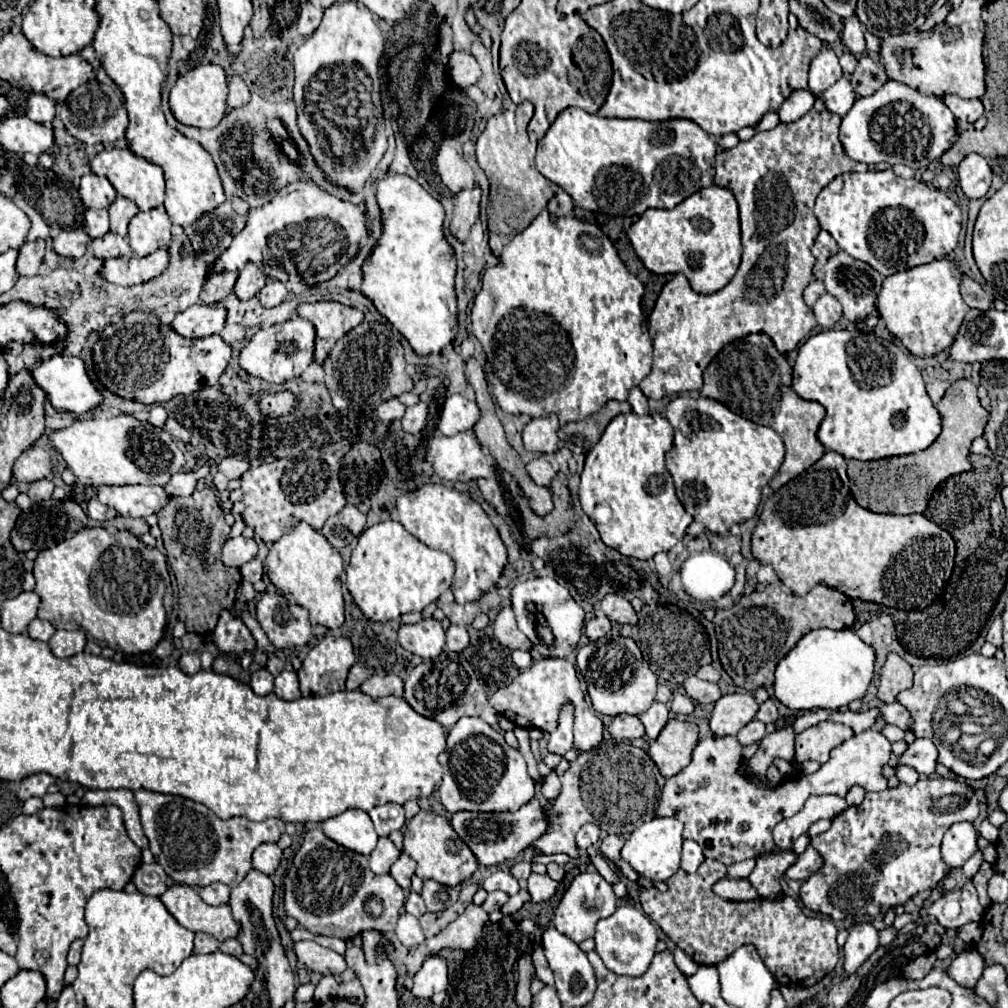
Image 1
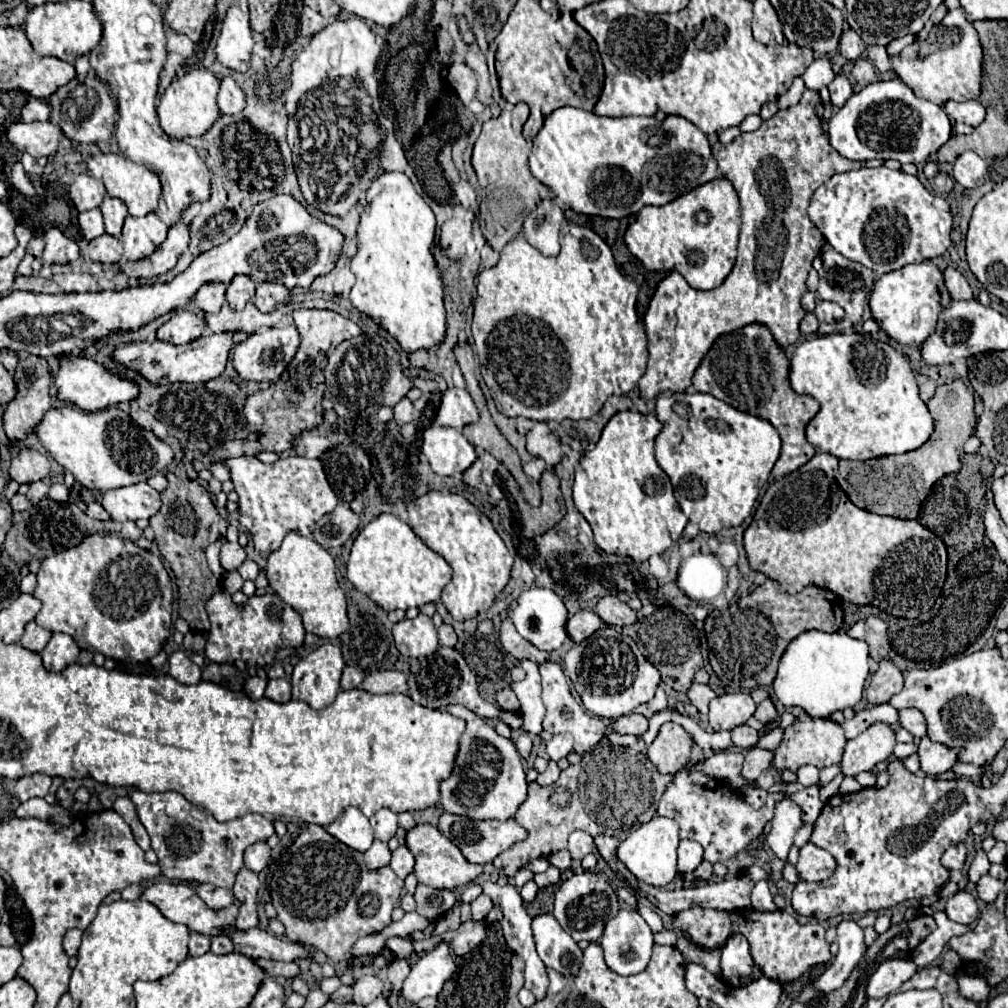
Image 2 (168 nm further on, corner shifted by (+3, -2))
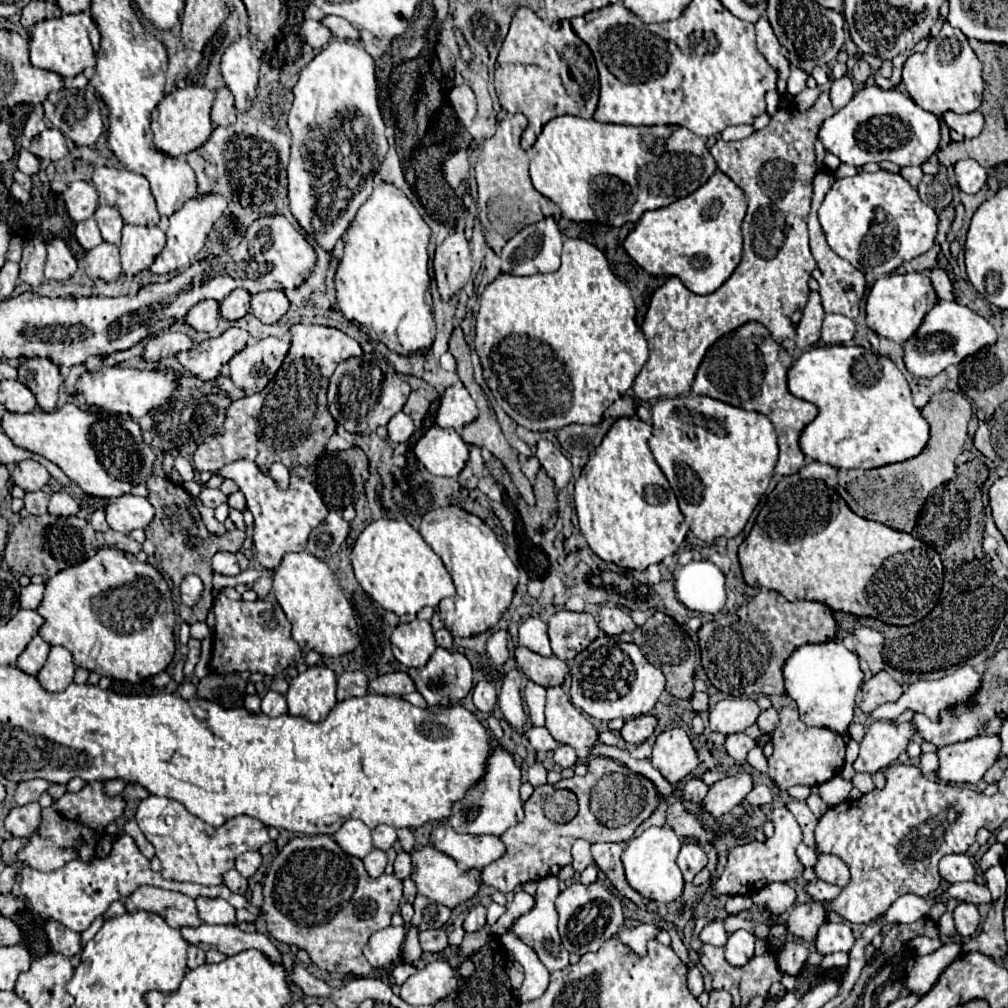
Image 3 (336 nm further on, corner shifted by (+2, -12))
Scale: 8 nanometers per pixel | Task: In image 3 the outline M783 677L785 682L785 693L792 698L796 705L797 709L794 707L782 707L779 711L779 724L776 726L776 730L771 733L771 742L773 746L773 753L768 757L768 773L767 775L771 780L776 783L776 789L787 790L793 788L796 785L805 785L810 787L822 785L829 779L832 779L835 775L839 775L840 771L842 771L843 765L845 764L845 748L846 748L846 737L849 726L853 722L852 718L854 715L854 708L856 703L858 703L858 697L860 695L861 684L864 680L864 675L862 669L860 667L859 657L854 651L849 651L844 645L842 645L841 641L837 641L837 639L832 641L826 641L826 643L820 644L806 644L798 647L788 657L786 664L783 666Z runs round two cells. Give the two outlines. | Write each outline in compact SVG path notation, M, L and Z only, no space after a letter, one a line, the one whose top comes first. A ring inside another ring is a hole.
M837 639L802 645L788 657L783 666L783 677L785 693L798 706L802 722L809 726L826 727L847 737L864 680L859 657L854 651L849 651Z
M782 707L779 724L771 733L773 753L768 757L768 773L776 783L776 789L787 790L796 785L810 787L822 785L835 775L839 775L845 764L846 737L826 727L806 725L801 721L799 711L794 707Z

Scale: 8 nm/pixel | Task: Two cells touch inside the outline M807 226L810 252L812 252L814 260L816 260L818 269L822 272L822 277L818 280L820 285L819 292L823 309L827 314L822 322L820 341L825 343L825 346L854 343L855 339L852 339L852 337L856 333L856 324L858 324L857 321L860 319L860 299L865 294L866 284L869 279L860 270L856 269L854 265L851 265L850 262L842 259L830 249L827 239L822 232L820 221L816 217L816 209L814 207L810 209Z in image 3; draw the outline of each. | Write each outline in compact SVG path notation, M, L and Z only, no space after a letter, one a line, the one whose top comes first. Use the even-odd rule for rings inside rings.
M814 207L810 209L807 226L809 230L810 252L812 252L814 260L816 260L818 269L822 272L822 277L818 280L818 283L820 285L821 303L825 313L840 314L858 321L858 319L860 319L860 299L862 299L865 294L866 284L869 281L868 277L856 269L854 265L851 265L850 262L846 261L846 259L842 259L842 257L830 249L827 239L822 232L820 221L818 217L816 217L816 209L814 209Z
M827 314L822 322L821 340L825 346L854 343L857 321L840 314Z

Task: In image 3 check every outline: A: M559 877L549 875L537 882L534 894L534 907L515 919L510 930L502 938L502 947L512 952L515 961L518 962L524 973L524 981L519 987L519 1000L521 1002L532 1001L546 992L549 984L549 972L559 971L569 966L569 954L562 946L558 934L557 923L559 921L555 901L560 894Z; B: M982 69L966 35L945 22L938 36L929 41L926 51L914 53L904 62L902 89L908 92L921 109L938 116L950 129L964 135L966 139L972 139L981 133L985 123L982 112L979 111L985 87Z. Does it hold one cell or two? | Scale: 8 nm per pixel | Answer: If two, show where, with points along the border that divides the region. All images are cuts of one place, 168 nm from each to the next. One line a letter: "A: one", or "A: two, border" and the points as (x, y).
A: two, border (510, 928), (520, 940), (535, 952), (539, 960), (549, 971)
B: two, border (978, 110), (963, 113), (947, 110), (941, 118)

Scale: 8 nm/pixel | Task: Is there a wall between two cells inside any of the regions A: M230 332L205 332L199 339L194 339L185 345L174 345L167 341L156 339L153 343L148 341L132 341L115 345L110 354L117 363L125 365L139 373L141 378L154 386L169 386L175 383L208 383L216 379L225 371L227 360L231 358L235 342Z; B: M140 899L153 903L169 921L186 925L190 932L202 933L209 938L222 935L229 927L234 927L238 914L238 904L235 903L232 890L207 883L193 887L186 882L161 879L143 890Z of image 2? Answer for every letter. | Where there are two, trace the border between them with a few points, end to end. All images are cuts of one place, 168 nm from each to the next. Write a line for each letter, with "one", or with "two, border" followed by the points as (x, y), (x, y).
A: one
B: two, border (195, 887), (196, 894), (211, 908), (222, 908), (234, 903)

